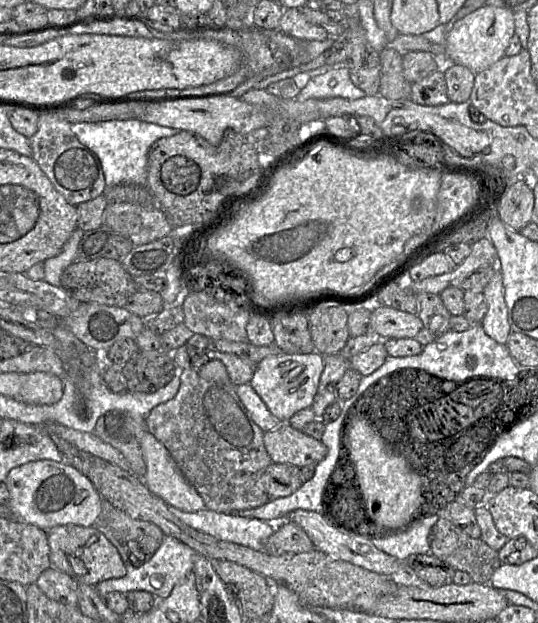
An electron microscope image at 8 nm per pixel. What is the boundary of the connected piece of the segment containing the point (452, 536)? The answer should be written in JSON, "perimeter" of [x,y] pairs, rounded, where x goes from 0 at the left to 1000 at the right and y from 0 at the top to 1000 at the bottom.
{"perimeter":[[[816,827],[797,856],[799,888],[835,905],[842,913],[866,918],[877,934],[911,937],[918,918],[933,907],[926,884],[907,876],[894,864],[877,864],[849,846],[831,827]]]}

